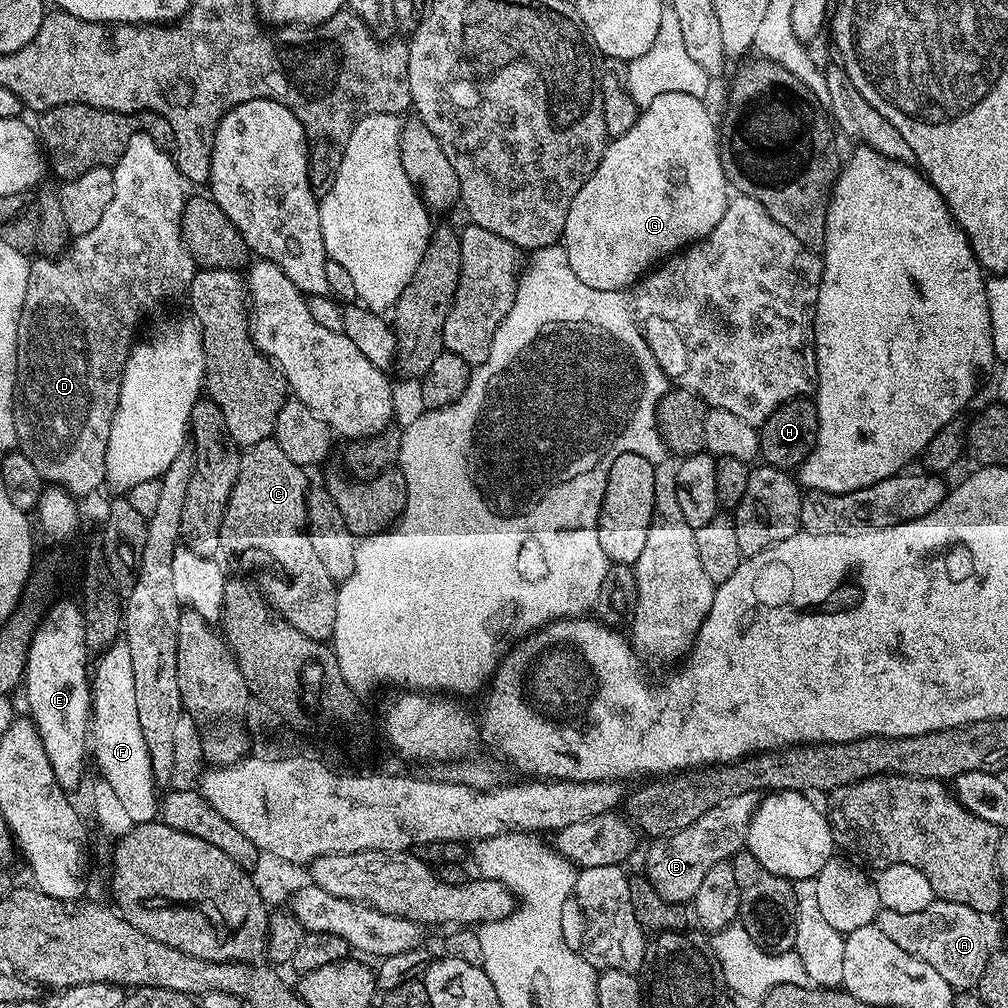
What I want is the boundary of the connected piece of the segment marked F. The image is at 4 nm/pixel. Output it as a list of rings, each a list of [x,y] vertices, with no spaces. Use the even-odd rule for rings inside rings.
[[[115,642],[98,656],[96,668],[90,672],[92,689],[92,711],[90,713],[90,752],[96,755],[99,775],[110,782],[110,790],[118,797],[120,805],[126,810],[130,822],[151,824],[158,816],[158,785],[152,773],[150,754],[146,750],[146,738],[142,738],[142,726],[138,723],[138,709],[134,698],[134,666],[130,666],[130,650],[123,642]]]

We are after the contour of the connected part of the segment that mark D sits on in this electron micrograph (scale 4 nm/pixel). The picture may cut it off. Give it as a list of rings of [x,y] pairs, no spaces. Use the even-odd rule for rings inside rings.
[[[136,132],[132,141],[126,146],[122,158],[112,168],[114,174],[114,198],[110,198],[110,206],[106,206],[106,214],[102,214],[102,222],[90,230],[90,234],[75,237],[61,254],[55,258],[37,258],[31,261],[28,269],[28,289],[26,302],[22,302],[22,314],[18,318],[18,354],[16,355],[16,394],[12,398],[14,414],[14,430],[18,450],[34,462],[34,470],[38,470],[41,481],[57,488],[65,488],[74,498],[88,496],[96,487],[105,483],[106,446],[110,438],[110,422],[114,418],[114,410],[118,406],[120,379],[132,346],[137,339],[136,327],[140,324],[140,315],[172,300],[175,296],[183,297],[188,291],[190,282],[196,276],[198,265],[190,250],[184,245],[180,233],[180,219],[184,213],[186,199],[186,181],[178,170],[175,159],[165,149],[159,148],[144,132]]]

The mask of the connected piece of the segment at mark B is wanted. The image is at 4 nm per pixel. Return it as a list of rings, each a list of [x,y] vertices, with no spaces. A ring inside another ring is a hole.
[[[755,792],[738,794],[738,798],[730,798],[730,802],[714,806],[714,810],[706,810],[706,814],[690,822],[690,826],[653,839],[644,860],[643,875],[648,877],[662,898],[672,904],[687,905],[698,894],[698,886],[702,886],[702,878],[706,878],[706,870],[715,864],[731,861],[745,847],[757,803]]]

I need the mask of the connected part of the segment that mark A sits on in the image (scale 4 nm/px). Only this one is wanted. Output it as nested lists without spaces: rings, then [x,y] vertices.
[[[935,899],[926,910],[918,910],[918,914],[881,911],[874,923],[890,942],[898,942],[902,950],[934,966],[953,990],[972,990],[979,985],[982,970],[986,970],[986,962],[994,951],[996,928],[988,920],[991,919],[985,913],[962,906],[962,902]]]

